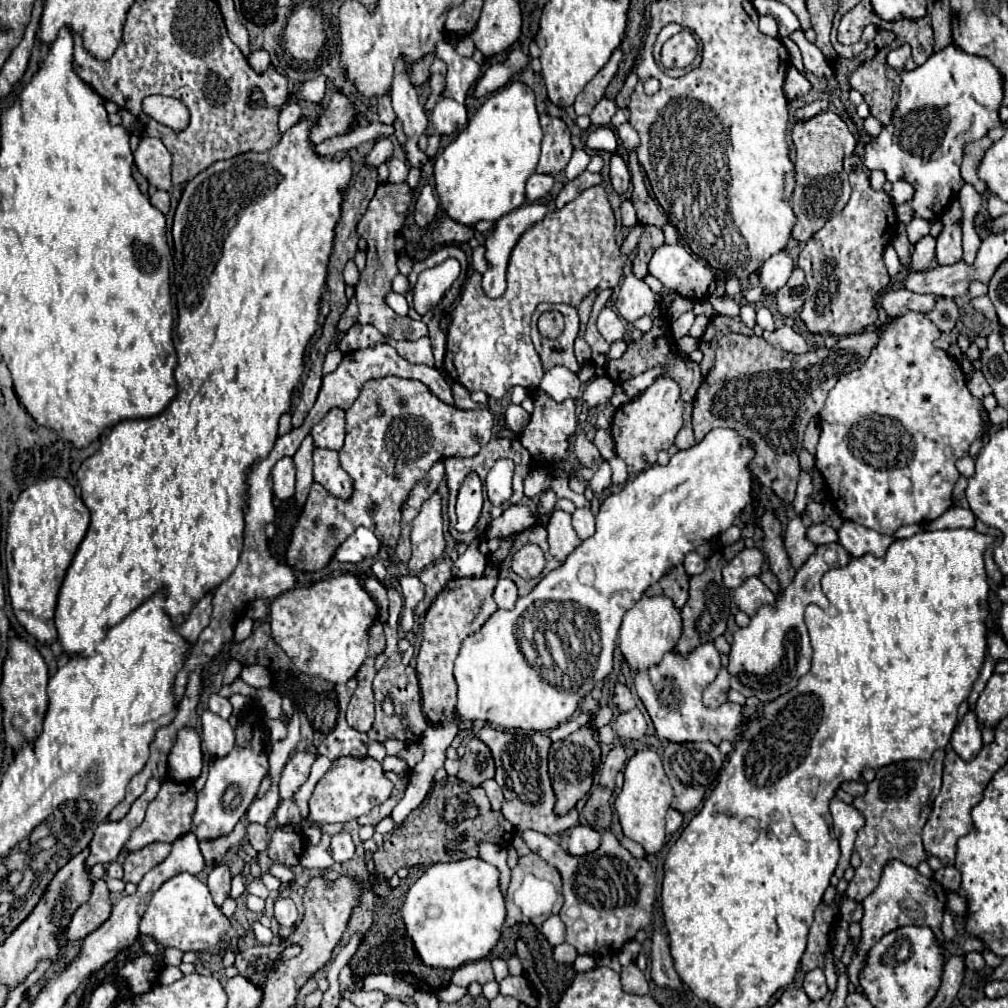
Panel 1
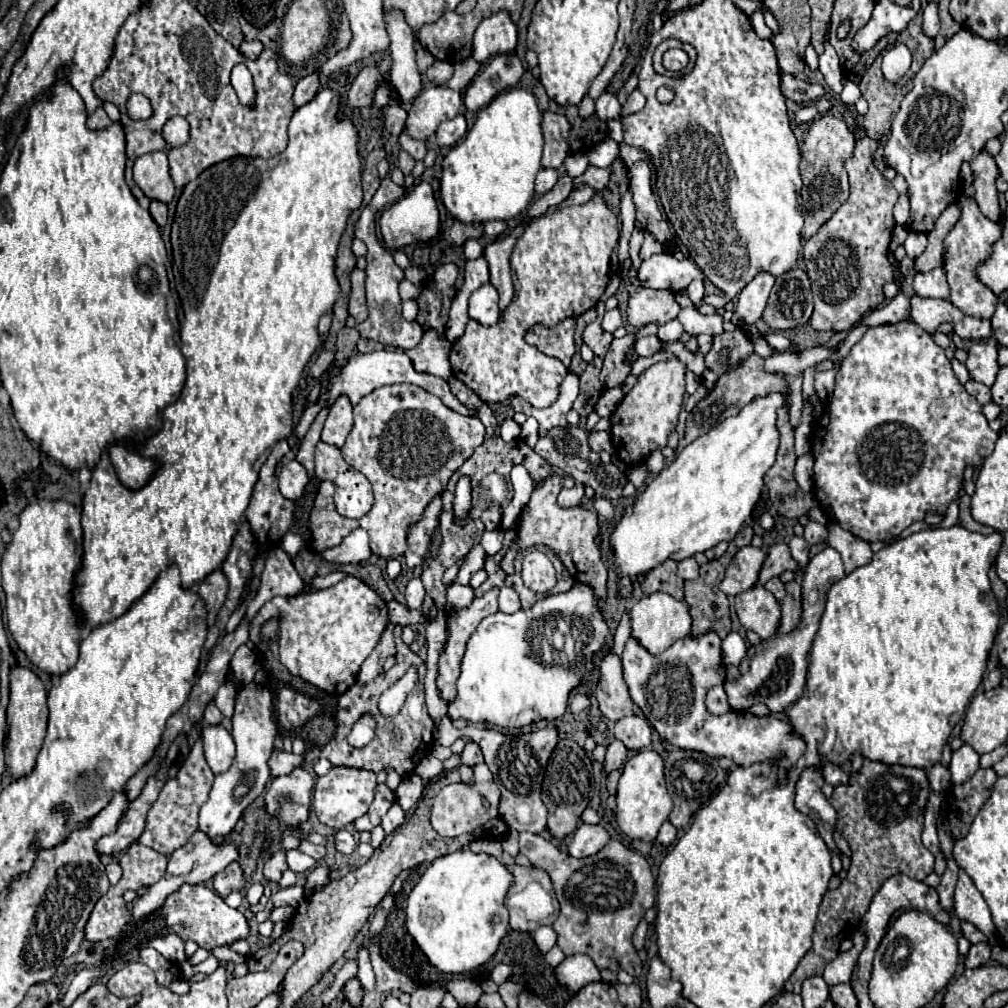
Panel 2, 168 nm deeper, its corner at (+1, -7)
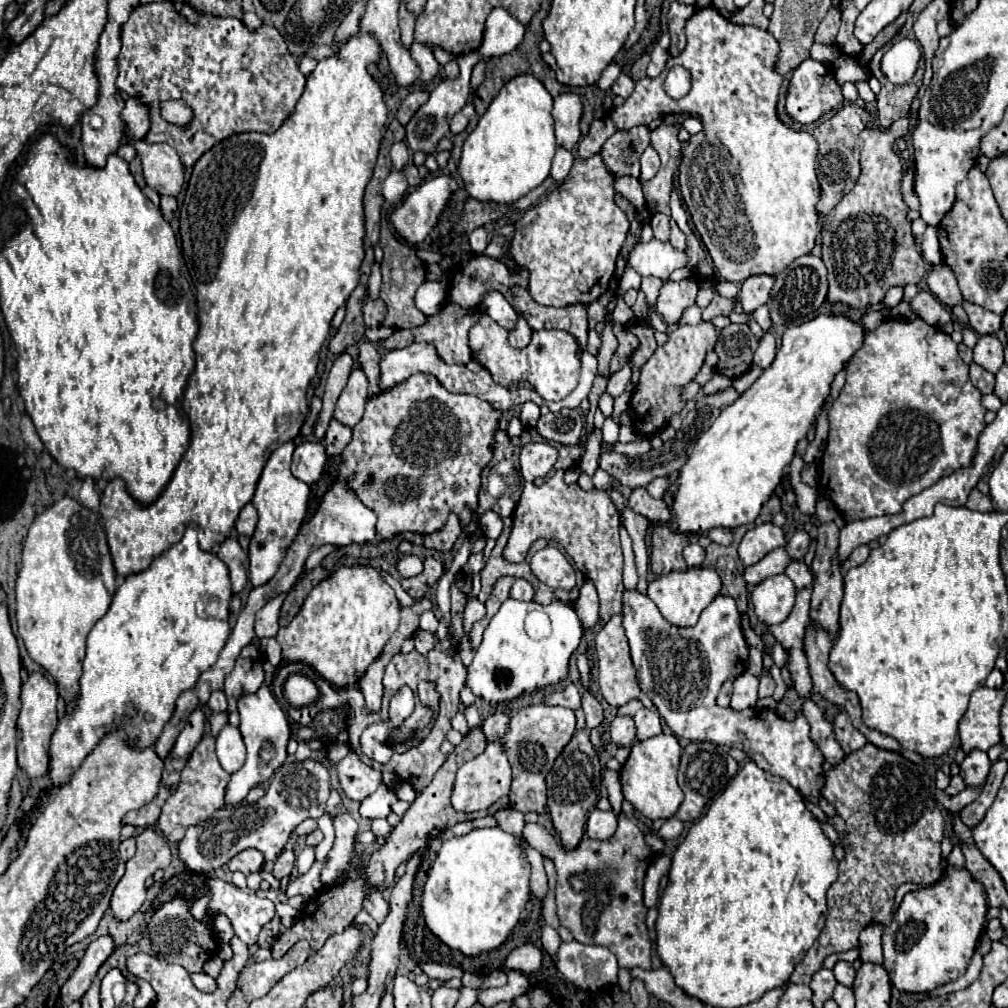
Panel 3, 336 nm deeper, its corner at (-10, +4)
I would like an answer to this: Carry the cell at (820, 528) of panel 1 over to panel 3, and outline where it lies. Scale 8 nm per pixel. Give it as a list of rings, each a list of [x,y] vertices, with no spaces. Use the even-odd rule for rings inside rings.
[[[799,530],[793,534],[793,538],[787,542],[785,546],[785,552],[789,554],[791,560],[803,560],[805,552],[807,552],[807,546],[809,546],[809,534],[805,530]]]

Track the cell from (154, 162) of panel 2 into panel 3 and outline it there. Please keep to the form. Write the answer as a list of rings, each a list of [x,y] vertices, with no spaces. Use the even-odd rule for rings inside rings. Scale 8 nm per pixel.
[[[135,140],[133,144],[141,156],[143,176],[149,188],[157,194],[177,196],[183,186],[183,164],[169,144],[149,144]]]

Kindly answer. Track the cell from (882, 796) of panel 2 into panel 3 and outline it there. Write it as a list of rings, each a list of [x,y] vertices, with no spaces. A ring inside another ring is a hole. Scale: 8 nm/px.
[[[865,744],[861,750],[849,754],[831,770],[823,772],[823,798],[837,810],[837,814],[845,820],[847,834],[841,838],[845,848],[845,858],[839,860],[839,878],[831,884],[827,892],[827,922],[813,942],[813,946],[805,952],[805,958],[795,966],[789,982],[793,984],[809,984],[811,976],[823,968],[823,960],[829,954],[839,954],[859,946],[859,932],[871,922],[879,922],[887,926],[891,922],[895,910],[895,890],[905,882],[915,882],[921,886],[929,886],[937,882],[943,874],[941,868],[941,840],[943,840],[943,814],[935,802],[935,782],[925,772],[925,768],[909,762],[897,752],[889,752],[877,748],[873,744]]]

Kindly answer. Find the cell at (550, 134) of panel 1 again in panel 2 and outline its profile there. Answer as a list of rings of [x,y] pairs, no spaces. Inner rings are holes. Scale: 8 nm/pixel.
[[[546,111],[542,117],[542,133],[544,133],[544,169],[560,169],[568,155],[568,133],[570,125],[564,115]]]

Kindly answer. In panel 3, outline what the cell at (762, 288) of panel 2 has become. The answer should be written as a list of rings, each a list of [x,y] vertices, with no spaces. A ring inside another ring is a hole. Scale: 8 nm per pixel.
[[[759,274],[759,276],[751,276],[743,282],[741,292],[739,292],[739,302],[747,314],[751,314],[757,306],[761,306],[769,300],[773,280],[775,280],[773,276]]]

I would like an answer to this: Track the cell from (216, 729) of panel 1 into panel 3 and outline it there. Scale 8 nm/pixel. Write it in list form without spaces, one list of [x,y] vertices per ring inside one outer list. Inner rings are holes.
[[[227,724],[217,738],[217,758],[227,774],[237,772],[245,764],[245,744],[239,728]]]

